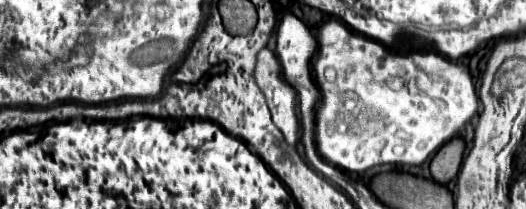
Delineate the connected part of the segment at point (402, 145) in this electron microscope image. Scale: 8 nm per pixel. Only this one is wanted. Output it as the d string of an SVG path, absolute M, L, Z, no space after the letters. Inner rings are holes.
M336 19L322 25L318 33L320 49L314 61L314 73L322 91L322 105L316 117L316 143L326 161L346 171L348 167L352 171L364 171L382 163L420 165L430 153L448 143L448 139L460 135L476 115L478 97L464 65L450 63L436 51L406 51L402 55L400 51L386 49L382 43L346 29Z

